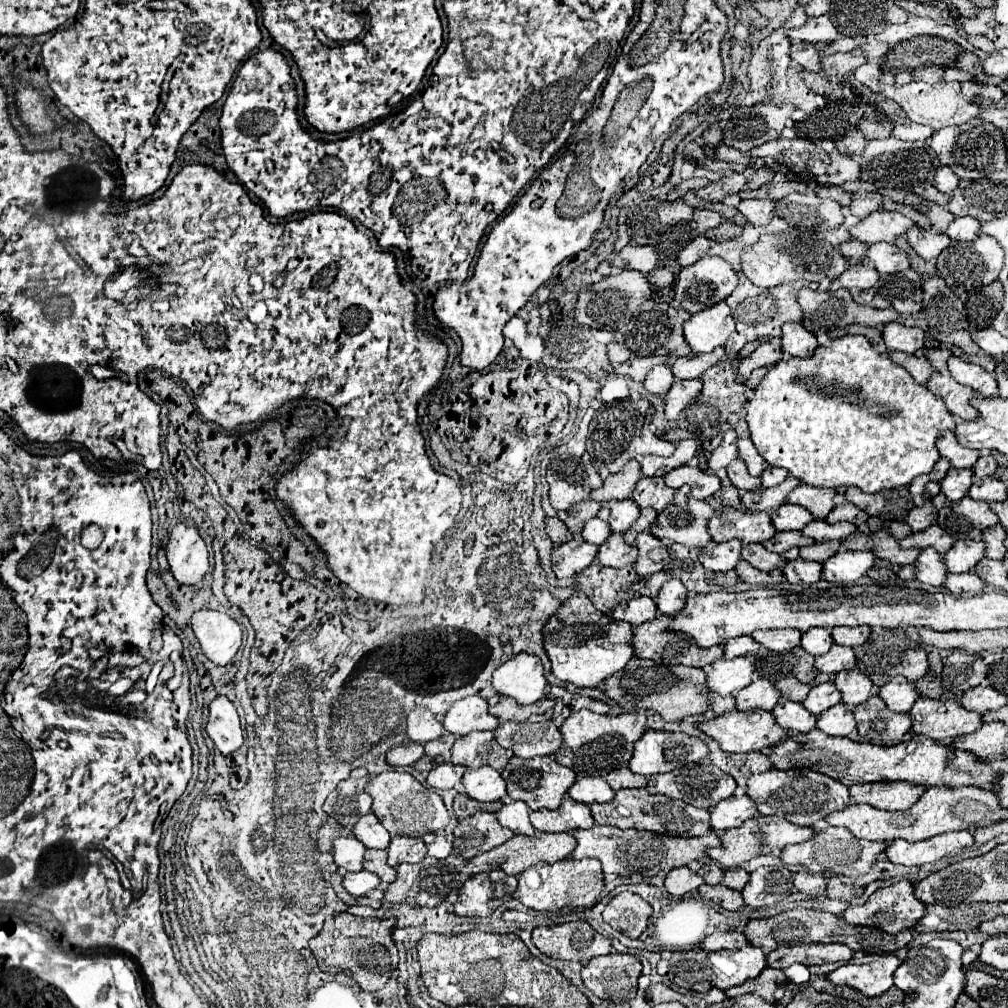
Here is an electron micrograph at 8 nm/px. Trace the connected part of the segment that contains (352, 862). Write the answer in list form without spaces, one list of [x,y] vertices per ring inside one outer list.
[[[354,836],[336,838],[334,842],[334,862],[346,872],[360,872],[364,864],[366,846]]]

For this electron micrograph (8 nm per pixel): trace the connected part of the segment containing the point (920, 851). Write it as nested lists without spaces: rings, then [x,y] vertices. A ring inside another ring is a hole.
[[[960,830],[938,834],[936,838],[928,838],[922,842],[894,840],[886,850],[886,858],[894,864],[922,866],[928,862],[938,862],[948,854],[960,852],[966,846],[974,846],[974,834],[970,830]]]

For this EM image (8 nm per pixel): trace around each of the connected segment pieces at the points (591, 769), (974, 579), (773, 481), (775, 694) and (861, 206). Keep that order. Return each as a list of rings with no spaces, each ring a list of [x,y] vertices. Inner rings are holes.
[[[580,710],[568,716],[568,720],[560,726],[564,734],[564,742],[556,752],[556,762],[574,770],[582,776],[608,776],[612,770],[620,766],[628,766],[632,758],[634,744],[646,732],[646,716],[644,714],[596,714],[590,710]]]
[[[974,572],[948,574],[944,586],[946,586],[954,596],[972,596],[972,594],[984,592],[984,582],[982,582]]]
[[[766,468],[760,478],[762,478],[764,488],[772,488],[772,486],[778,486],[780,482],[784,482],[784,478],[788,478],[788,470],[784,470],[784,468]]]
[[[762,678],[762,680],[756,680],[738,692],[736,706],[738,706],[738,710],[744,710],[744,712],[756,710],[756,708],[772,712],[772,708],[776,706],[776,702],[780,698],[782,698],[780,690],[776,690],[774,684],[770,684],[768,680]]]
[[[854,192],[854,196],[852,196],[852,204],[850,204],[850,212],[852,212],[854,216],[866,218],[866,216],[872,214],[874,210],[882,208],[882,202],[884,202],[884,196],[880,196],[880,194]]]

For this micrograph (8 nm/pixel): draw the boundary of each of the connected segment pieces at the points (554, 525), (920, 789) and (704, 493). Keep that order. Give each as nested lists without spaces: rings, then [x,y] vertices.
[[[546,518],[546,534],[554,544],[564,544],[572,538],[572,532],[566,530],[564,522],[560,518]]]
[[[872,782],[850,786],[850,796],[854,802],[870,804],[880,810],[908,810],[924,794],[924,786],[910,782]]]
[[[680,466],[668,472],[664,482],[670,488],[680,488],[682,484],[688,484],[692,488],[692,496],[698,500],[704,500],[720,490],[720,478],[716,474],[700,470],[698,466]]]

